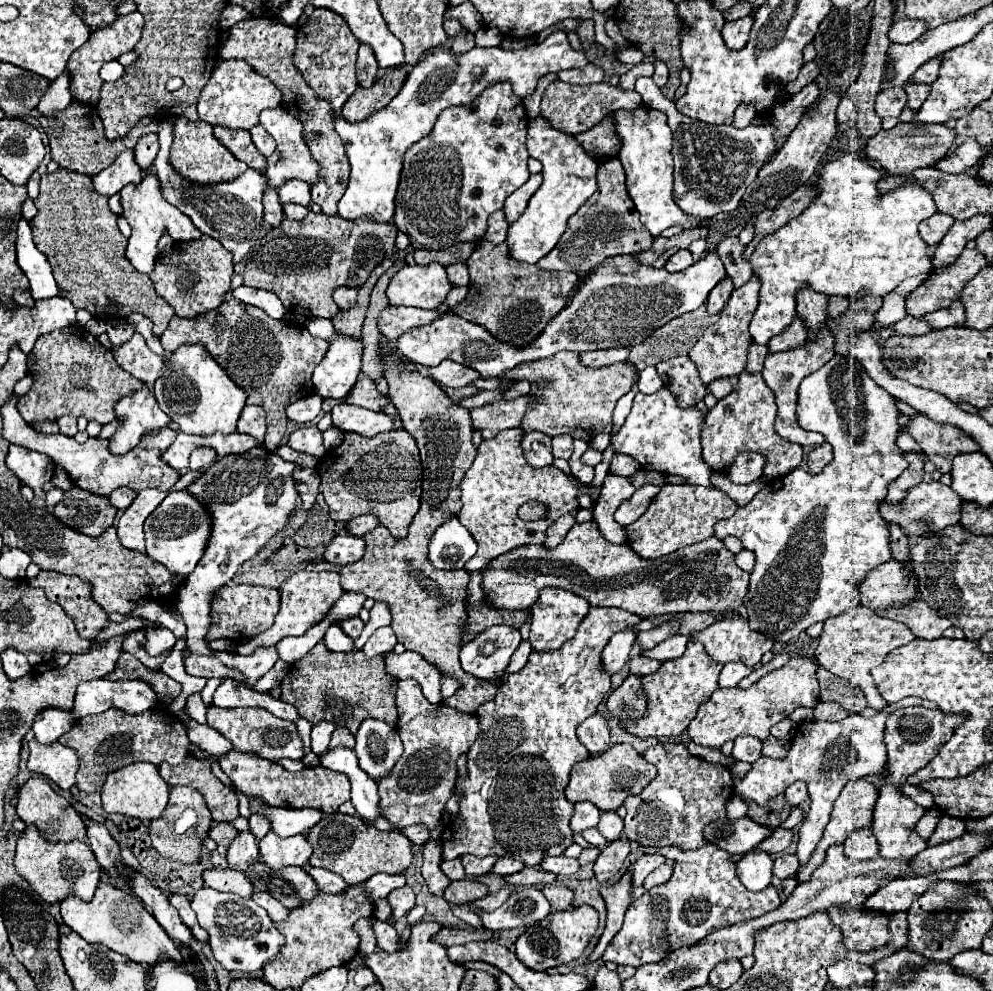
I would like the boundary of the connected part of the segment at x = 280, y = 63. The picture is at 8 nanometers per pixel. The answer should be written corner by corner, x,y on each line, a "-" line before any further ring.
247,18
237,22
231,28
231,36
221,48
221,58
243,58
247,60
257,72
273,80
283,92
283,108
303,120
307,130
309,148
313,150
313,158
321,164
321,180
311,186
311,200
321,206
323,214
337,214
337,202
345,194
347,180
349,180
349,160
345,156
343,144
339,134
333,128
335,112
329,108
325,100
319,100
313,90
309,90
303,76
293,66
293,52
295,52
295,28
273,22
269,18

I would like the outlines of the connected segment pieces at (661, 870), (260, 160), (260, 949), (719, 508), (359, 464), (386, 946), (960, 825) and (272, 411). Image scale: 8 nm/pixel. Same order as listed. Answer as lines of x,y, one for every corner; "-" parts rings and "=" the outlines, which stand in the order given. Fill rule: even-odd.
663,864
663,866
659,866
657,870
653,870
647,878
645,878
645,890
651,890
653,886
659,886
659,884
665,884
669,878
671,878
671,872
673,872
673,868
669,866
669,864
=
213,128
217,140
237,158
243,160
249,168
265,170
265,158
257,152
251,134
247,130
231,130
231,128
=
201,888
195,892
191,908
197,914
199,926
209,932
211,952
225,970
237,970
245,974
257,972
285,946
285,936
281,936
281,932
275,928
275,922
269,920
269,914
251,898
217,892
213,888
=
665,484
651,500
645,514
633,524
625,526
627,546
631,546
641,558
661,558
689,544
701,542
713,536
713,524
727,516
733,516
737,504
721,488
715,486
691,486
691,484
=
405,430
383,432
377,436
359,436
347,432
341,446
325,452
317,464
321,476
321,494
329,506
331,518
349,522
361,514
377,514
381,524
395,538
405,538
407,528
419,510
423,468
415,438
=
369,916
367,920
371,922
371,928
373,928
375,936
377,936
377,946
379,946
381,950
385,950
385,952
397,952
397,950
405,948
405,946
399,946
399,944
397,944
397,942
399,942
399,936
397,936
393,924
381,922
381,920
377,920
375,916
=
943,814
937,822
937,828
933,832
933,836
927,840
927,846
937,846
945,841
950,841
957,836
964,834
966,830
965,822
959,818
951,818
947,814
=
225,298
225,302
217,310
205,312
193,320
173,316
167,330
161,334
161,346
165,348
167,354
173,354
183,344
203,344
207,348
207,352
215,358
215,362
227,372
227,376
247,392
247,404
259,404
265,408
267,434
265,434
263,446
271,452
277,450
277,446
285,434
285,428
287,428
289,418
285,414
285,408
289,404
297,402
299,398
313,394
311,374
313,374
313,368
323,360
325,348
327,348
325,340
313,338
305,326
299,328
295,324
289,324
287,320
273,320
261,308
249,306
249,304
239,302
235,298

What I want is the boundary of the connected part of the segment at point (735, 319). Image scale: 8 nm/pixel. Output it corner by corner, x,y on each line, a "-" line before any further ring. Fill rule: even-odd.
751,276
751,280
747,284
733,290
719,320
713,326
709,326
709,330
703,332
703,336
697,340
697,344
689,350
689,358
695,362
703,386
709,386
709,382
713,382
717,378
737,376
745,370
747,352
749,352
749,346
753,344
753,338
749,336
749,320
753,318
753,312
757,308
759,290
761,290
759,276

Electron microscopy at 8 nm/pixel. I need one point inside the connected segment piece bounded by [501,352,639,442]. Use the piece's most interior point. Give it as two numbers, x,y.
574,400

